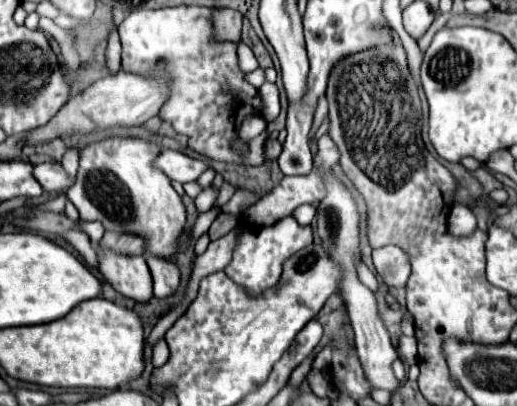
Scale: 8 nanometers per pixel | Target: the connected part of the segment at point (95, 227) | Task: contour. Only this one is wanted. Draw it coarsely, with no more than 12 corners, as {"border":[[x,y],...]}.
{"border":[[81,222],[81,230],[95,248],[105,232],[101,222]]}

